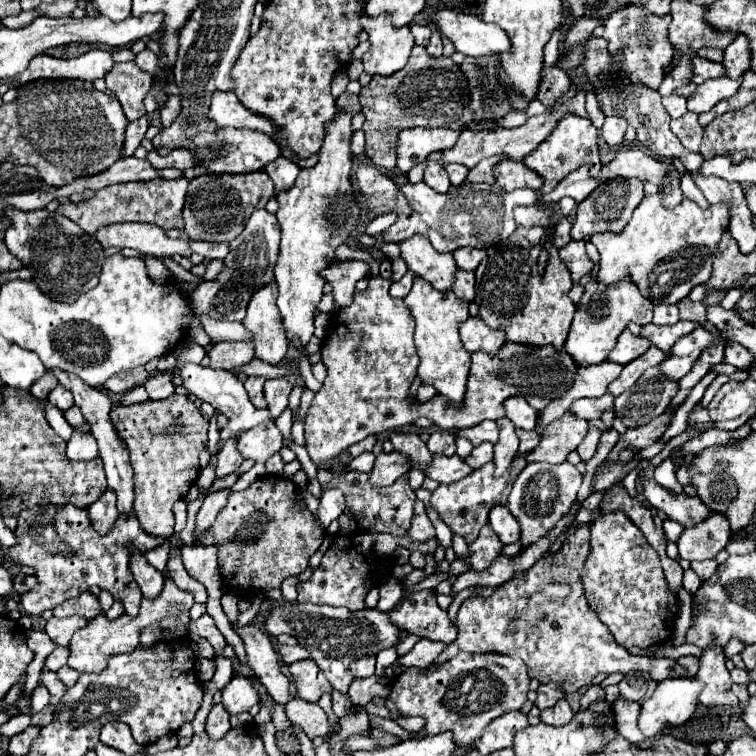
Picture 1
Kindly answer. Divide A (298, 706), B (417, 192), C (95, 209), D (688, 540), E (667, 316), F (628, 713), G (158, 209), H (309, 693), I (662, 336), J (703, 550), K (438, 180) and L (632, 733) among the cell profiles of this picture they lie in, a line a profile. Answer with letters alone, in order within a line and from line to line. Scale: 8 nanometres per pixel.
A
B
C G
D J
E
F L
H
I
K

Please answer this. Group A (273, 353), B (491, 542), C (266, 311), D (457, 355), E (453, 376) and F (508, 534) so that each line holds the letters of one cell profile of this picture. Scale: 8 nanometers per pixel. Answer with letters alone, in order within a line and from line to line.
A C
B
D E
F

